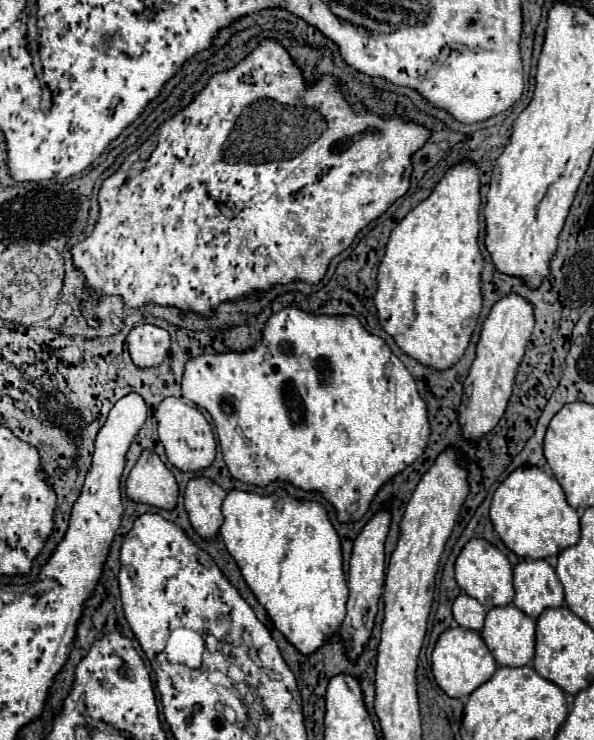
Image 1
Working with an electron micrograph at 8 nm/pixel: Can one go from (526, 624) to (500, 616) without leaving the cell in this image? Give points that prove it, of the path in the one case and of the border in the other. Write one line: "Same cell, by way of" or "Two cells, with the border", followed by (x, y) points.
Same cell, by way of (516, 637), (508, 631)

